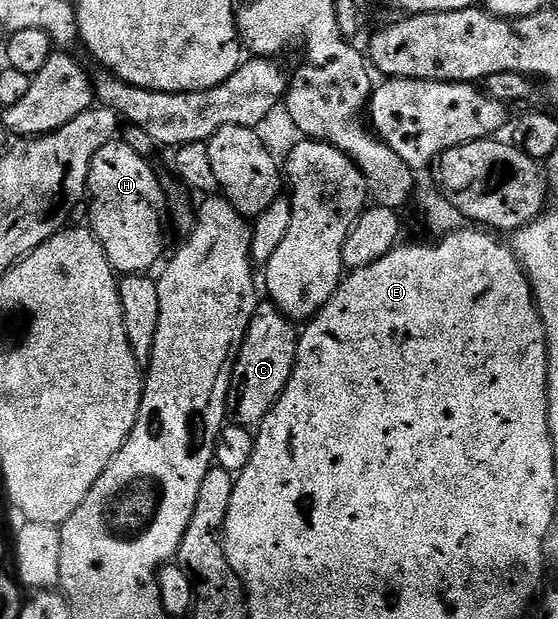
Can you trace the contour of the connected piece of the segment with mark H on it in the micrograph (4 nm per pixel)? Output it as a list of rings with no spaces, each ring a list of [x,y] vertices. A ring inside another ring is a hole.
[[[123,140],[104,144],[90,165],[89,229],[119,275],[146,274],[162,254],[164,195],[154,170]]]

